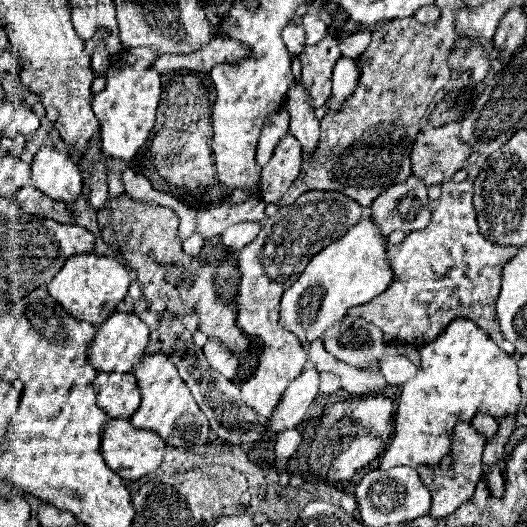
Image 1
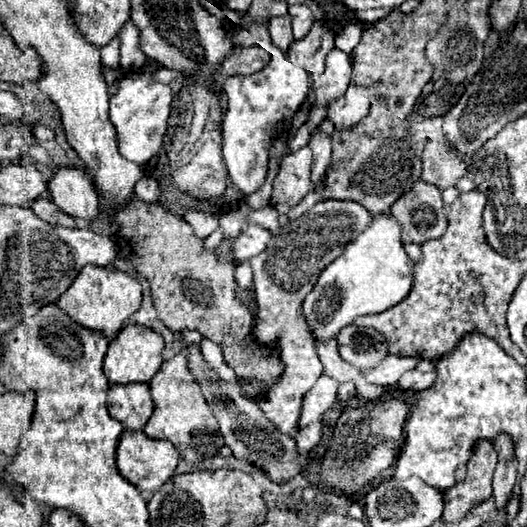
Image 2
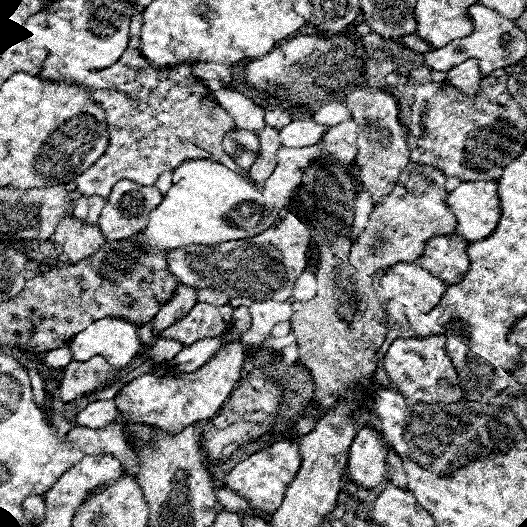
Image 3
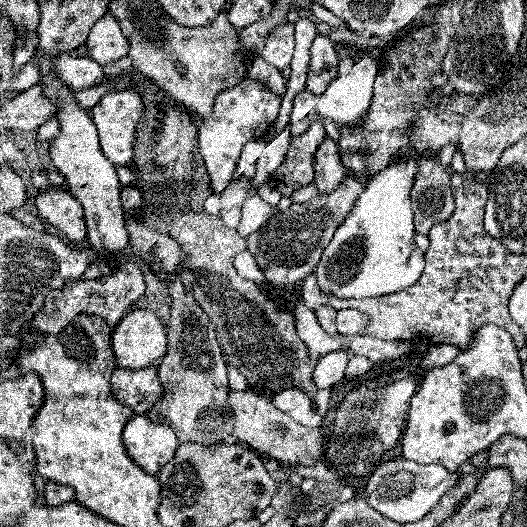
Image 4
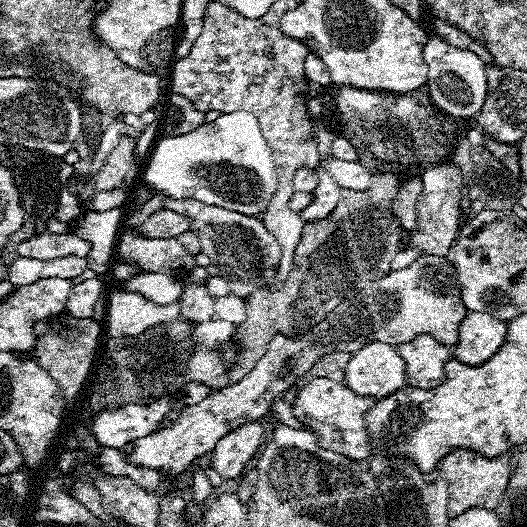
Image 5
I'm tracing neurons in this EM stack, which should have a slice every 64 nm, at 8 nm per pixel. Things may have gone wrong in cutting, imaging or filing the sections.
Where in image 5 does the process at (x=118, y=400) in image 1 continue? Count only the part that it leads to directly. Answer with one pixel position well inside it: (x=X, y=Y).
(x=425, y=357)

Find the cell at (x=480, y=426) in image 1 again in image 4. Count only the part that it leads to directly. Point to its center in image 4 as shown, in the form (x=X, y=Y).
(x=509, y=452)

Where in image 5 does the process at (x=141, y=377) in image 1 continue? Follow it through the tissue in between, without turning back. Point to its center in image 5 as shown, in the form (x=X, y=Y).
(x=426, y=297)

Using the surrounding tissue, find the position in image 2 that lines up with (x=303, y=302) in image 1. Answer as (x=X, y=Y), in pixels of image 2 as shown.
(x=314, y=311)

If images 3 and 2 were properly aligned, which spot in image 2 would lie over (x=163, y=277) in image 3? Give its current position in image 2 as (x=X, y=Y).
(x=352, y=190)

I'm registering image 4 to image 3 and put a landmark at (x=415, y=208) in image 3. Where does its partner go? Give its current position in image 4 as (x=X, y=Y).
(x=190, y=400)

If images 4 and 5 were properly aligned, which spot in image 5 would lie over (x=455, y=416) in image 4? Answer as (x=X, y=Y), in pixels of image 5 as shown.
(x=371, y=46)

